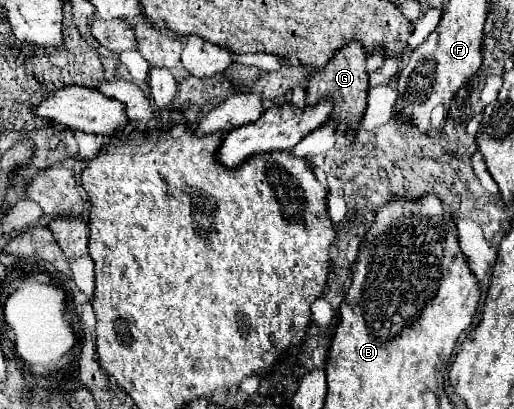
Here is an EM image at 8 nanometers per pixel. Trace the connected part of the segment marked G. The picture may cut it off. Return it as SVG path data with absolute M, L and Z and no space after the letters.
M350 41L340 51L336 51L336 55L328 61L326 67L314 69L310 73L308 87L306 87L306 105L314 105L320 99L330 97L334 101L334 109L338 113L346 113L346 117L330 117L330 119L336 121L336 125L342 127L342 129L358 127L360 119L362 119L362 113L364 113L364 107L366 107L366 93L368 93L366 57L368 55L366 55L360 41Z

